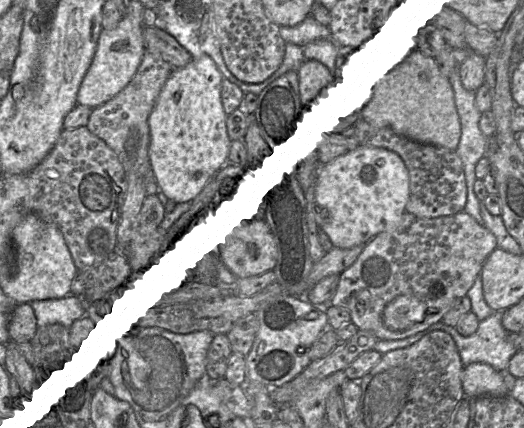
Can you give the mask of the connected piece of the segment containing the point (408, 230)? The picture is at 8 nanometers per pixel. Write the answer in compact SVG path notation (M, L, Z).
M464 211L454 215L440 216L436 218L419 218L411 213L405 212L396 229L382 232L367 241L363 245L361 253L355 259L353 264L338 275L338 279L329 299L329 304L346 308L350 313L351 322L353 322L359 330L370 331L379 340L398 340L407 338L441 321L454 301L467 295L477 275L480 274L485 260L496 248L497 242L493 233L484 225L478 224Z

